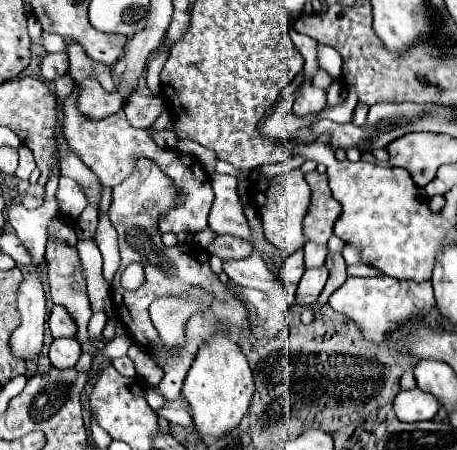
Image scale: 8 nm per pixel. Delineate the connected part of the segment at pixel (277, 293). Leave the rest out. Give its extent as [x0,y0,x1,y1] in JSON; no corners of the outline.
[224,254,296,302]

